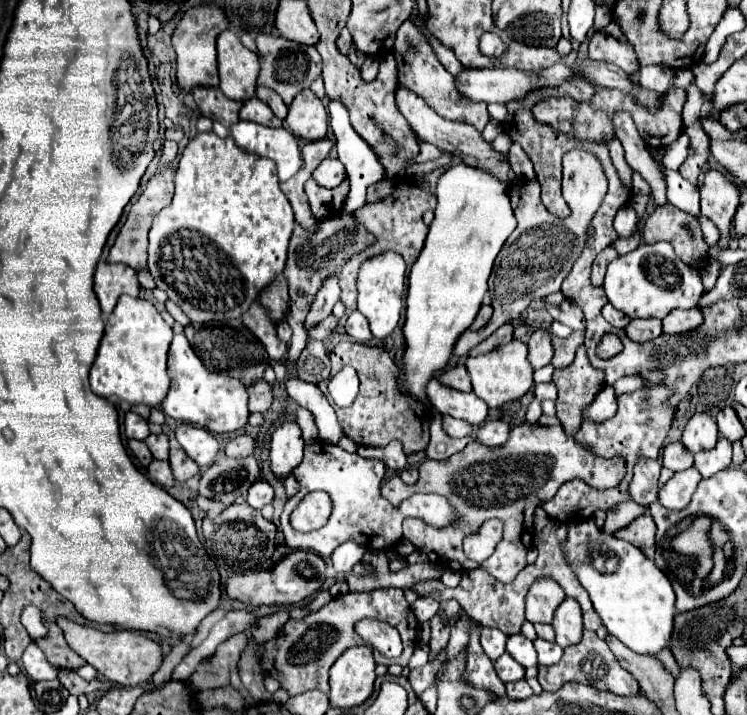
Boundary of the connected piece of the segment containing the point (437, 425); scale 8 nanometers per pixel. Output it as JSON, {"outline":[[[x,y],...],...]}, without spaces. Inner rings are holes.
{"outline":[[[433,413],[433,419],[431,419],[431,441],[429,441],[427,449],[425,449],[425,453],[427,453],[429,459],[445,461],[451,455],[463,451],[473,439],[474,434],[457,439],[447,437],[445,431],[441,429],[441,413]]]}

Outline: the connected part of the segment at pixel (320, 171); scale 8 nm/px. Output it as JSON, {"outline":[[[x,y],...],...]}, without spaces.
{"outline":[[[327,157],[327,159],[315,169],[313,179],[315,179],[319,185],[323,185],[323,187],[333,189],[333,187],[339,187],[339,185],[347,179],[347,171],[345,171],[345,167],[343,167],[343,163],[341,163],[339,159]]]}

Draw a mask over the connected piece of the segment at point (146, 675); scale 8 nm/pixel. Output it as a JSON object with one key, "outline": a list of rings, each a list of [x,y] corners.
{"outline":[[[57,617],[57,625],[63,629],[65,639],[69,647],[89,665],[97,669],[101,677],[107,681],[113,681],[123,687],[135,687],[141,683],[147,683],[151,675],[161,667],[163,653],[161,645],[137,631],[113,631],[113,633],[101,633],[93,627],[83,627],[73,621],[67,621],[65,617]]]}

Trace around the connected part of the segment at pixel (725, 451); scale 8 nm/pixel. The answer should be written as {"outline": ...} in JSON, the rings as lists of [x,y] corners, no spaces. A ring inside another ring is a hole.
{"outline":[[[721,437],[719,443],[715,445],[715,449],[695,455],[693,467],[701,473],[703,479],[709,479],[715,473],[731,467],[731,443],[727,443],[727,439]]]}

